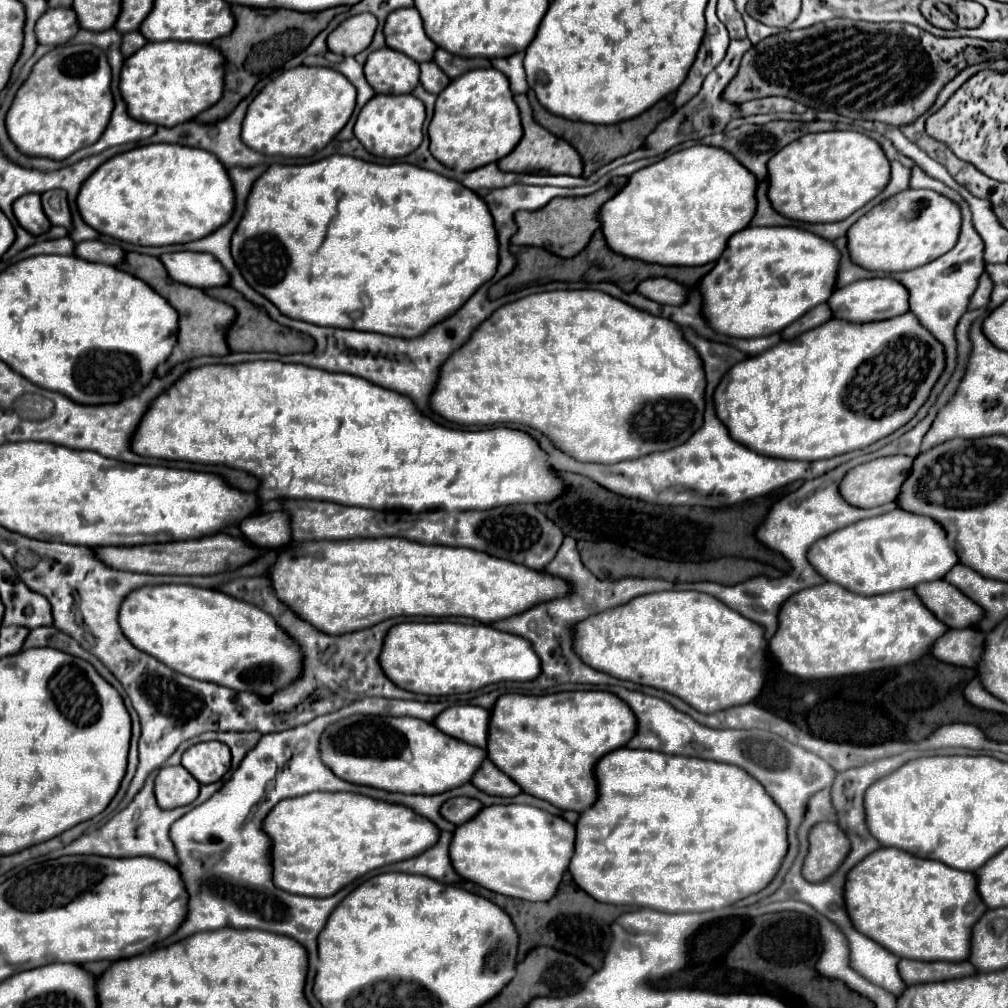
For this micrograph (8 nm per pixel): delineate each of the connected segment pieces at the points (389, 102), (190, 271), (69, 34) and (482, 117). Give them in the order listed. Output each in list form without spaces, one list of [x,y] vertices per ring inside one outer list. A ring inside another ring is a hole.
[[[377,94],[361,110],[355,124],[355,136],[365,146],[365,150],[375,156],[403,158],[413,150],[417,150],[419,144],[423,142],[423,122],[425,122],[425,106],[413,94],[401,96]]]
[[[173,252],[161,254],[159,260],[167,268],[169,276],[181,284],[195,288],[211,288],[225,286],[229,282],[229,274],[217,264],[217,258],[203,252]]]
[[[49,8],[41,20],[37,20],[35,34],[39,44],[47,46],[59,46],[67,44],[77,32],[79,32],[79,22],[75,10],[69,8]]]
[[[495,68],[469,70],[437,96],[435,116],[429,124],[431,154],[447,168],[471,172],[497,162],[519,144],[521,136],[519,108],[513,102],[509,80]]]

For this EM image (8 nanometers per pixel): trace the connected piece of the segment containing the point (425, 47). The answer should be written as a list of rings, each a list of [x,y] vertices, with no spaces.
[[[401,8],[389,14],[385,22],[387,46],[413,58],[417,64],[433,60],[437,46],[423,30],[423,20],[417,8]]]

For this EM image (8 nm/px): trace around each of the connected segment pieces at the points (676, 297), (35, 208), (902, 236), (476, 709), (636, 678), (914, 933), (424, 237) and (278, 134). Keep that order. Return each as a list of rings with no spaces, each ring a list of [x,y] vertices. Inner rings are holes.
[[[649,278],[649,280],[643,280],[637,286],[637,292],[641,296],[649,298],[649,300],[659,302],[659,304],[673,304],[673,306],[683,304],[685,298],[687,298],[687,288],[681,286],[675,280],[669,280],[669,278]]]
[[[29,194],[21,196],[13,202],[13,214],[19,220],[19,224],[31,232],[31,234],[43,234],[51,228],[51,222],[47,220],[43,208],[41,208],[41,196],[39,194]]]
[[[907,188],[863,214],[847,232],[847,248],[851,262],[865,270],[913,270],[949,252],[959,238],[959,228],[961,212],[957,204],[933,190]],[[915,202],[923,202],[923,212],[917,218],[907,218],[905,212]]]
[[[451,706],[443,710],[433,720],[433,724],[447,736],[463,740],[465,744],[473,744],[477,748],[485,748],[489,710],[481,706]]]
[[[663,590],[643,594],[627,604],[577,622],[575,630],[573,652],[577,652],[581,662],[621,680],[665,690],[687,702],[697,712],[717,712],[721,708],[753,702],[765,686],[767,642],[763,638],[763,626],[747,620],[715,596],[703,592]]]
[[[877,848],[847,872],[845,910],[857,932],[899,958],[965,960],[969,932],[987,908],[979,900],[971,872],[947,868],[899,848]]]
[[[333,154],[313,164],[303,166],[283,166],[283,164],[271,164],[261,178],[255,180],[243,218],[233,232],[231,240],[231,254],[245,276],[247,284],[257,290],[261,296],[271,300],[283,316],[321,324],[321,326],[335,326],[335,328],[353,328],[353,330],[365,330],[365,332],[379,332],[389,336],[401,336],[401,338],[413,338],[421,336],[429,324],[437,324],[441,316],[449,316],[449,312],[457,312],[465,300],[485,282],[489,280],[497,270],[497,236],[493,236],[493,216],[489,216],[489,208],[481,204],[481,198],[475,192],[469,192],[465,186],[457,184],[451,178],[445,178],[441,174],[435,174],[431,170],[413,166],[413,164],[371,164],[363,162],[353,156]],[[363,294],[369,296],[369,300],[363,300]]]
[[[297,66],[291,68],[277,78],[273,78],[249,104],[247,116],[243,120],[243,132],[241,138],[245,144],[261,154],[267,156],[311,156],[315,150],[325,148],[349,122],[351,114],[355,110],[355,88],[341,76],[339,72],[331,68],[321,66]]]

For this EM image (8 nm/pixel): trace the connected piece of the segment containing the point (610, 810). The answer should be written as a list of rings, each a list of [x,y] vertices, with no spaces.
[[[619,748],[599,760],[599,764],[595,766],[595,780],[597,780],[597,800],[591,808],[579,814],[579,820],[575,824],[577,828],[575,854],[569,862],[569,872],[575,884],[599,902],[621,904],[621,906],[645,906],[661,912],[703,912],[703,910],[723,908],[723,906],[735,904],[745,896],[751,896],[763,890],[773,880],[775,872],[781,866],[781,860],[787,854],[785,816],[781,816],[781,810],[777,808],[777,804],[769,800],[769,794],[765,792],[765,788],[759,788],[753,776],[749,776],[745,770],[737,766],[715,762],[715,760],[703,760],[703,758],[671,756],[663,752],[651,752],[651,750]]]

